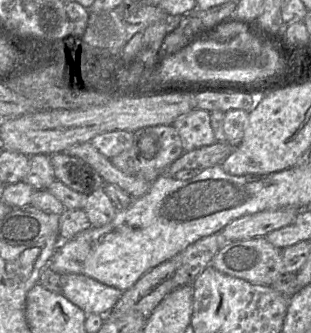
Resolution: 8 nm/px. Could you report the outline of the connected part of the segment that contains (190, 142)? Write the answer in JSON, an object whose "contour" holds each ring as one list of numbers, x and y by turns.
{"contour":[[193,109,176,118,172,125,181,138,184,152,217,142,211,126,209,111]]}

